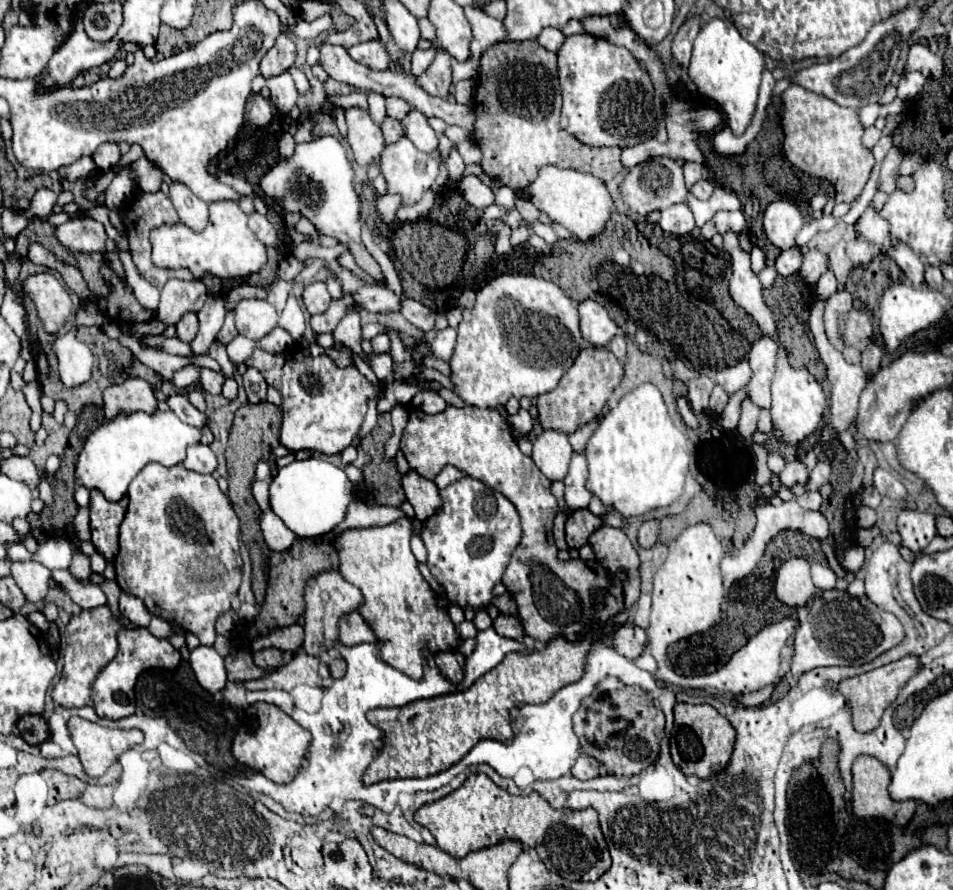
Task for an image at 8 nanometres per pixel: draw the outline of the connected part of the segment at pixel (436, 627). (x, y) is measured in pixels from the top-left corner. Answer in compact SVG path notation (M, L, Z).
M402 517L384 527L346 529L336 537L336 547L342 577L362 591L364 599L358 613L380 643L378 659L420 681L428 659L438 651L456 651L462 645L462 637L418 571L418 561L410 551L410 537L410 521Z

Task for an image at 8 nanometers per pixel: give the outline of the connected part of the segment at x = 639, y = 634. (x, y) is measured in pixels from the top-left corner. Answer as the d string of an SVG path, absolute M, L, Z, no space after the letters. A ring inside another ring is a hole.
M632 625L620 627L612 635L612 639L606 639L606 643L616 645L618 653L628 657L628 659L638 659L644 653L644 649L646 649L646 641L648 641L648 637L646 637L644 629L632 627Z

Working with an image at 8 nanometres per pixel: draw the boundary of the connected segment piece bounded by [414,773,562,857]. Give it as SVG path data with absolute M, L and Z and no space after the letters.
M478 773L470 775L460 789L452 791L444 799L420 807L414 819L422 827L430 829L442 851L452 857L466 857L472 851L498 845L504 839L520 841L522 845L536 849L546 843L546 829L552 823L562 823L562 811L554 811L536 791L524 797L510 797L484 773Z

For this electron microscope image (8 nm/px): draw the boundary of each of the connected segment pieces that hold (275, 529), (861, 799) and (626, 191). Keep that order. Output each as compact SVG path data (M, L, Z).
M272 511L262 513L260 527L262 527L262 533L264 533L264 541L272 551L286 551L286 549L292 547L292 543L296 539L296 535Z
M860 755L852 765L852 813L860 819L880 817L894 825L906 825L914 815L916 803L914 801L900 801L900 803L892 801L888 795L888 785L890 785L890 771L874 757Z
M652 157L644 161L642 165L636 165L628 171L624 183L622 183L622 197L632 207L632 211L640 215L648 215L650 211L664 211L668 205L684 203L688 189L684 187L684 175L682 165L670 157Z

